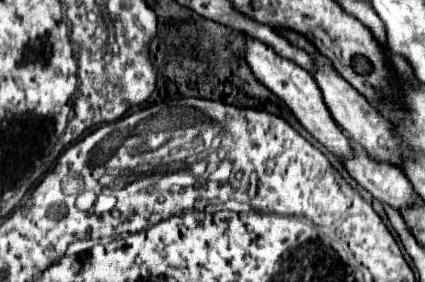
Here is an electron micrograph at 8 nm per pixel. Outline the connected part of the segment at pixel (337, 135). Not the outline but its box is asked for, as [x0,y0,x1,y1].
[244,35,354,157]

